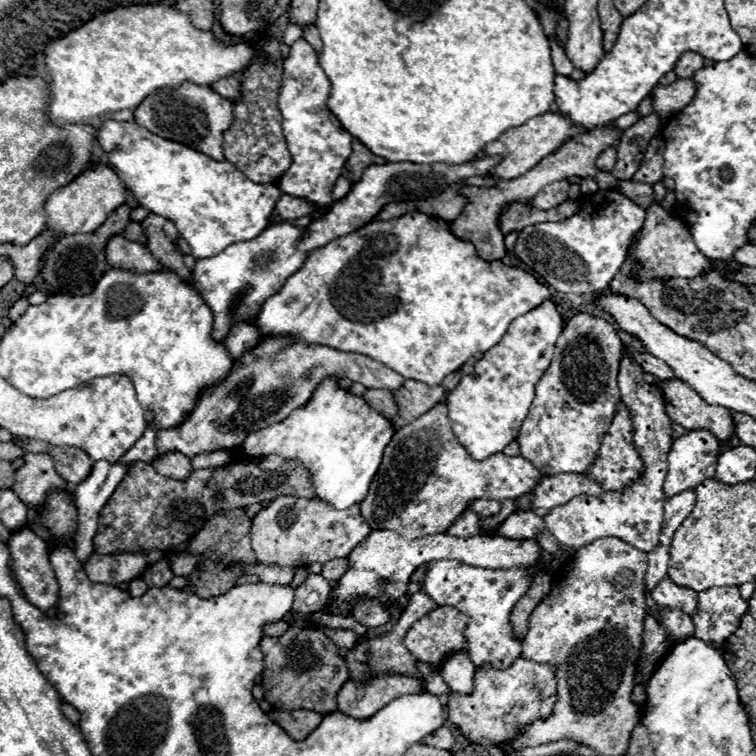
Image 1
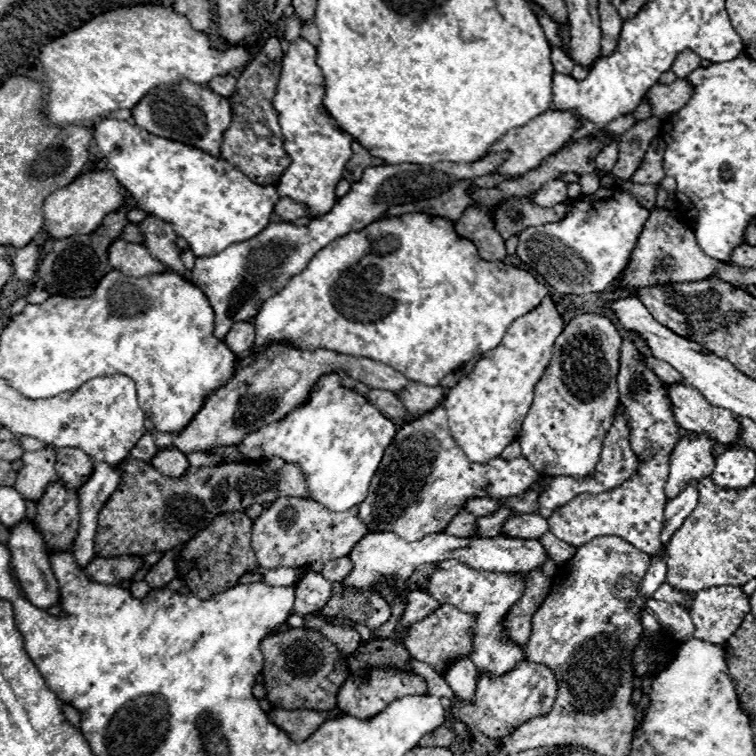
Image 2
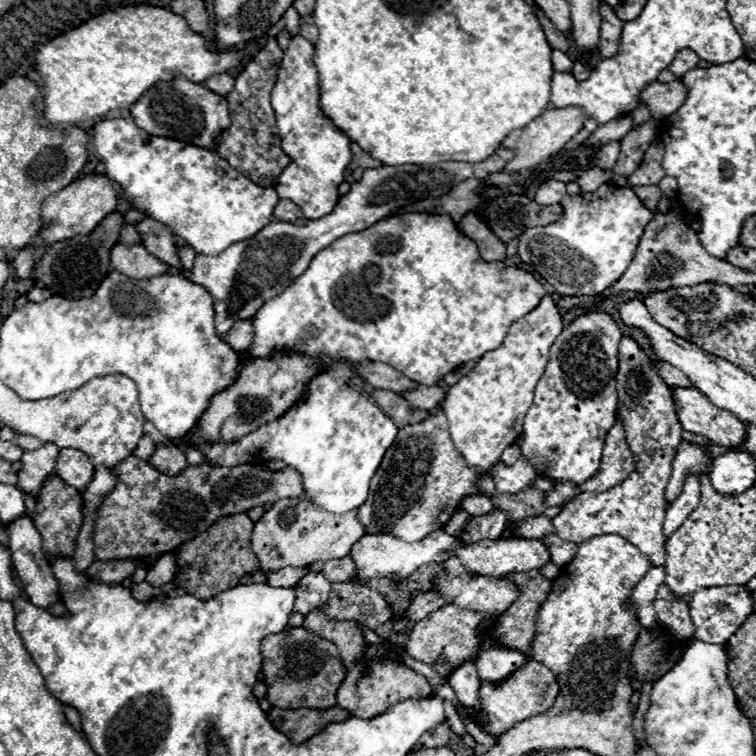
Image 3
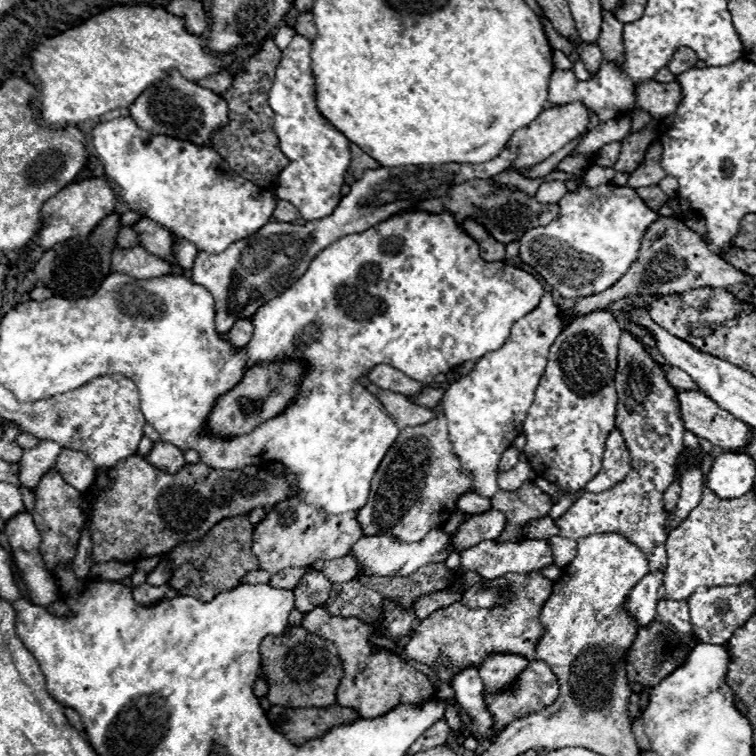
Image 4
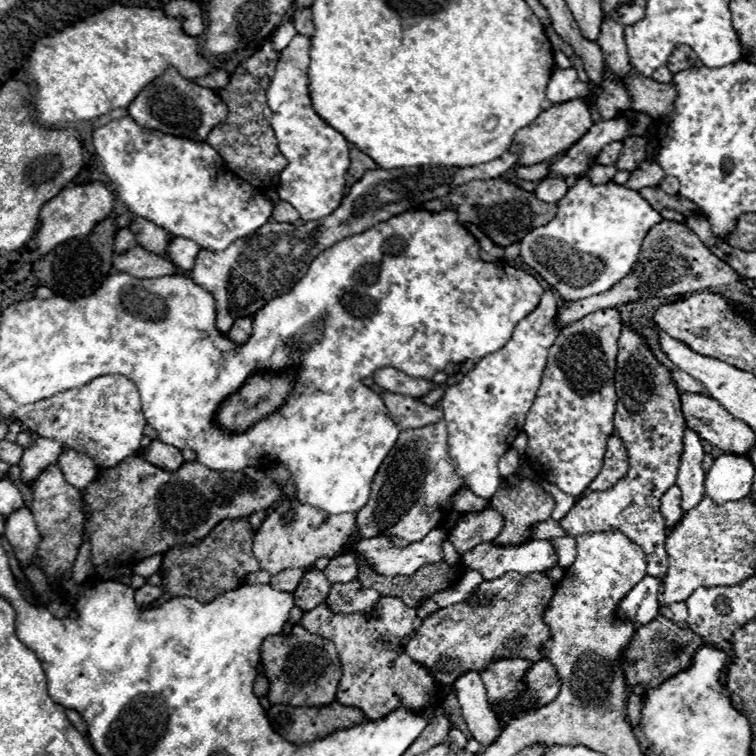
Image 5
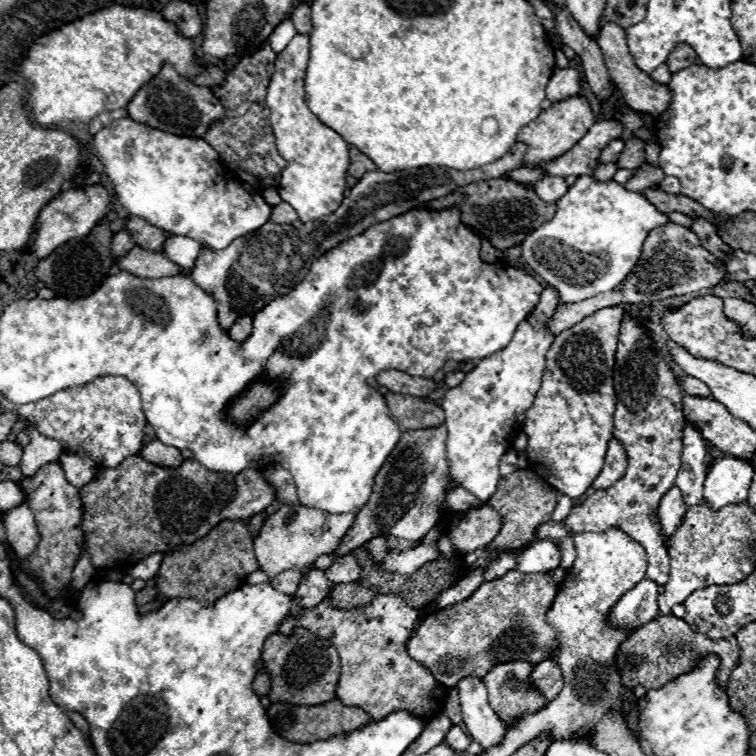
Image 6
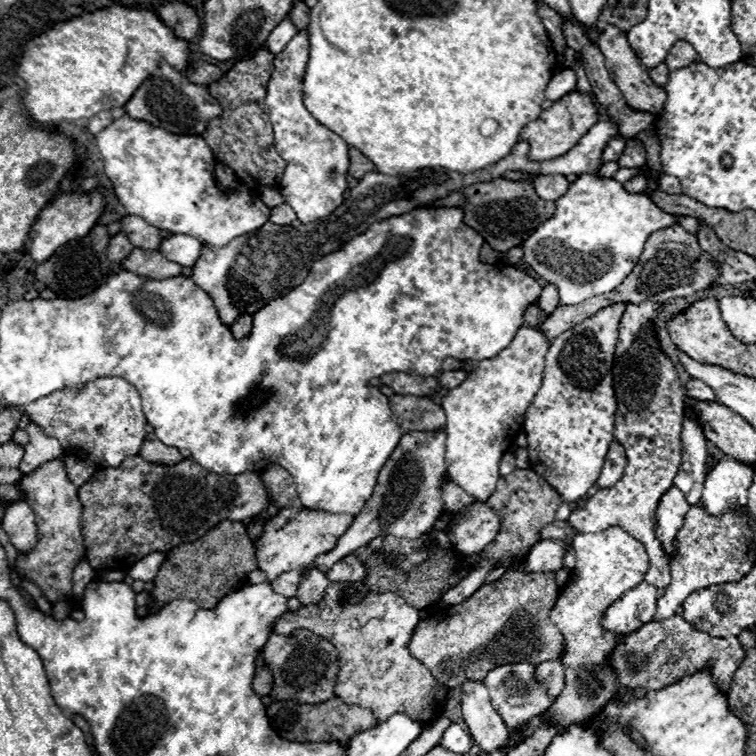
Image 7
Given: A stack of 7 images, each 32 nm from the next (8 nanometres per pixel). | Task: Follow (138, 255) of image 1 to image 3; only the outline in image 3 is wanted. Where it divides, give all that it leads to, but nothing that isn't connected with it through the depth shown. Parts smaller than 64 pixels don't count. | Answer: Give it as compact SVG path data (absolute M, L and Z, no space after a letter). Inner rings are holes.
M116 242L110 250L110 266L130 278L152 278L168 272L168 264L154 258L144 246Z

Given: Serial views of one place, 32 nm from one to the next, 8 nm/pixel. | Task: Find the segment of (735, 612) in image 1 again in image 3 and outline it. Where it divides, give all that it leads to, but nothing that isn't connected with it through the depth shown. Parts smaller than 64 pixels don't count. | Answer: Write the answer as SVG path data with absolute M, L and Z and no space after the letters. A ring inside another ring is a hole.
M714 586L714 588L702 588L692 594L690 600L690 618L694 622L694 638L710 644L726 644L730 634L734 634L746 620L746 616L752 614L752 594L746 592L746 586Z

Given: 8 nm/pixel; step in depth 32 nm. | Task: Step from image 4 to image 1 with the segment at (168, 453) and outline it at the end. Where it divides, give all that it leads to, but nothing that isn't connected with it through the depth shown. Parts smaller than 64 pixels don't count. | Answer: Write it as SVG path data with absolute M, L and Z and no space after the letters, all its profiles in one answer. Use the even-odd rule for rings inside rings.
M166 454L166 456L160 456L152 462L156 466L156 470L162 474L162 476L168 476L168 478L174 478L174 480L186 480L192 472L192 462L190 458L186 458L184 454Z

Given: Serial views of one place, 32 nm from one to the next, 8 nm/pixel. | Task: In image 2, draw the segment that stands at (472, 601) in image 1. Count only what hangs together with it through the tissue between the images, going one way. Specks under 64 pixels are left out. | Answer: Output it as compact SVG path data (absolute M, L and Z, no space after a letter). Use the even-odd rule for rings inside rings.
M446 560L438 562L436 570L430 574L430 582L426 586L426 592L438 598L442 604L456 606L462 612L472 614L476 620L470 628L472 636L472 652L470 660L476 664L480 672L494 672L504 674L516 666L518 660L524 658L524 652L518 644L510 642L508 632L504 628L506 614L514 602L524 594L526 586L520 578L520 574L482 574L480 570L470 570L458 560Z

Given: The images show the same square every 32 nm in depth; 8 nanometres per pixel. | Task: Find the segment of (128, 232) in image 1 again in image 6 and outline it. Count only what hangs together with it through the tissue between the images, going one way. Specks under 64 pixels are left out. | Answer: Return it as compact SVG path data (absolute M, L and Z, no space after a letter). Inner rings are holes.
M120 230L112 238L112 256L124 256L128 250L132 250L136 244L132 236L126 230Z

